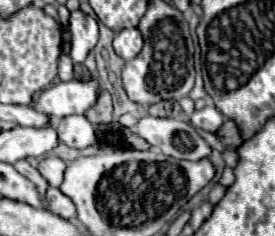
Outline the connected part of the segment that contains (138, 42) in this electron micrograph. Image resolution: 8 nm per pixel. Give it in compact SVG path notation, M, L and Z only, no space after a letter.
M136 27L124 29L124 31L116 33L116 37L114 37L114 51L116 51L122 59L130 61L130 59L134 59L134 57L138 55L138 51L142 49L142 43L144 43L142 33L140 33Z

